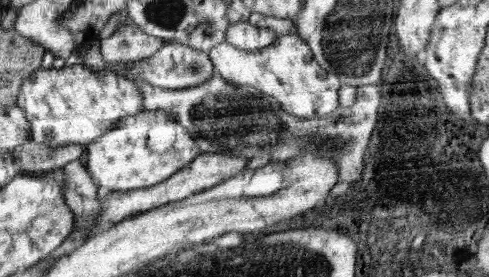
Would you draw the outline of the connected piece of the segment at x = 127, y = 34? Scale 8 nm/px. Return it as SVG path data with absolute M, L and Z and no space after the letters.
M128 16L118 26L114 33L105 39L100 39L102 59L109 63L133 63L152 56L163 45L162 39L145 33Z

